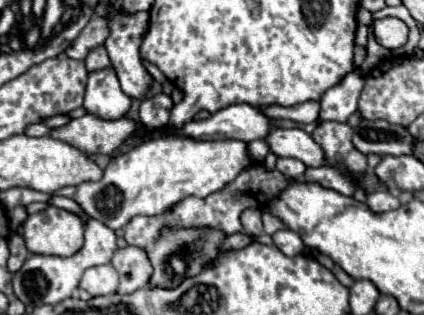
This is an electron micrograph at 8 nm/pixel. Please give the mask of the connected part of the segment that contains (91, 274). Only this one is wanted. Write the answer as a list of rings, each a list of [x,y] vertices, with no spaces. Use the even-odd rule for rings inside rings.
[[[111,263],[91,267],[91,269],[85,271],[79,287],[85,289],[89,295],[115,293],[117,287],[119,287],[119,273],[117,273],[117,269]]]

